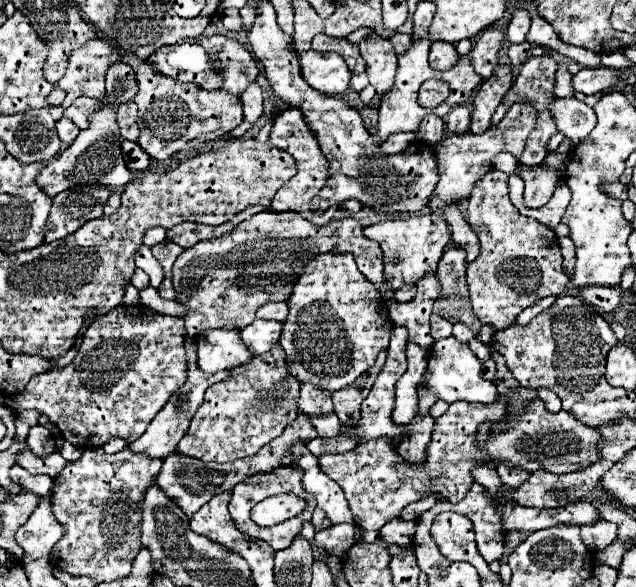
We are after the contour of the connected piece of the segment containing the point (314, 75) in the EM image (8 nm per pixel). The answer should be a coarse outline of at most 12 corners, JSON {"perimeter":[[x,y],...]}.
{"perimeter":[[336,52],[300,56],[304,80],[322,94],[342,94],[352,70]]}

